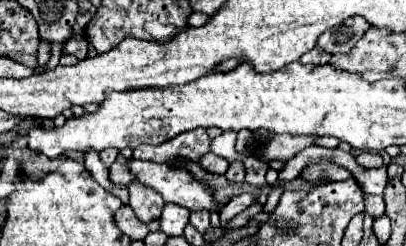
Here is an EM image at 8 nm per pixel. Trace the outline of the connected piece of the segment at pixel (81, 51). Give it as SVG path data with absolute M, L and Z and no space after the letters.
M77 36L77 38L71 38L65 48L63 48L63 54L75 54L79 60L85 60L87 58L87 42L83 36Z

